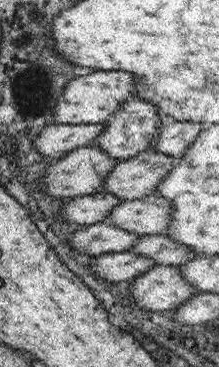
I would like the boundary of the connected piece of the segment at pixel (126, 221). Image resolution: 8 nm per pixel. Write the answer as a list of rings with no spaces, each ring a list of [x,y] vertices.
[[[146,195],[140,199],[123,200],[112,208],[104,223],[139,236],[160,235],[165,233],[172,212],[167,199]]]

